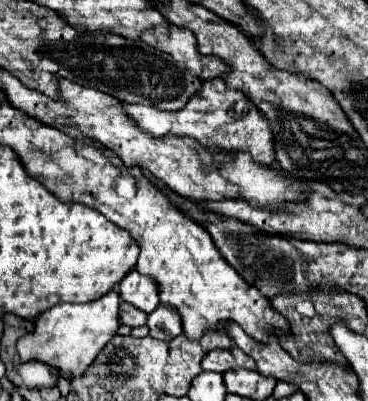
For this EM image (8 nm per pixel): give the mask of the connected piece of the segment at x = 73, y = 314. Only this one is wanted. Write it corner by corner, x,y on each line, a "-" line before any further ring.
111,290
103,298
87,304
57,304
49,308
37,318
35,330
17,342
17,352
21,360
45,362
57,368
61,378
67,378
67,380
81,376
95,360
99,350
107,344
107,340
117,334
119,304
121,304
119,294

